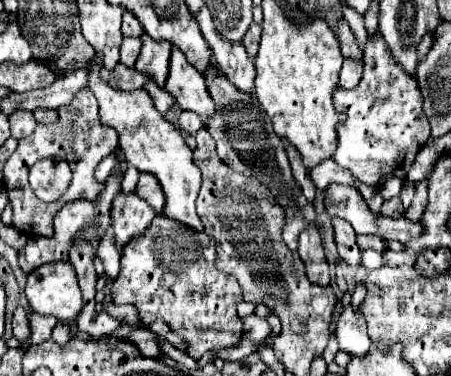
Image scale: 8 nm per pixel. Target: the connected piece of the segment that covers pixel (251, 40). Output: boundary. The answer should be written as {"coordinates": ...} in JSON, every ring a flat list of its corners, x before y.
{"coordinates":[[253,24,253,26,247,30,247,34,243,36,243,46,245,46,245,50,247,50,247,54,249,54,251,58,255,58,255,54,257,54,259,38,261,38,261,26,259,26,259,24]]}

